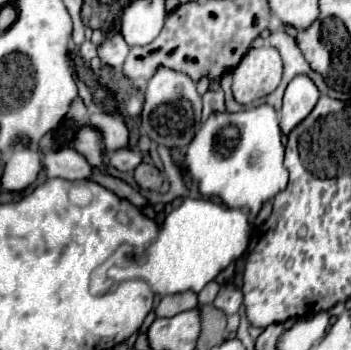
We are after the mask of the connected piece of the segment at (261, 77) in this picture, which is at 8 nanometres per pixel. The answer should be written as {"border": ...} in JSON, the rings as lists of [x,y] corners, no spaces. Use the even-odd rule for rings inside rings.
{"border":[[[253,48],[245,54],[233,74],[233,96],[247,106],[257,98],[271,94],[281,82],[281,56],[275,48]]]}

